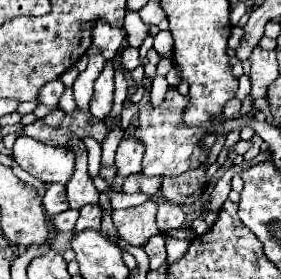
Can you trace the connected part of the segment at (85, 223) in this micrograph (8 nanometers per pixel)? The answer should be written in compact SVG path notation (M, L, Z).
M86 205L80 209L80 219L76 223L74 233L80 233L84 229L100 229L100 219L102 219L102 209L100 205Z

